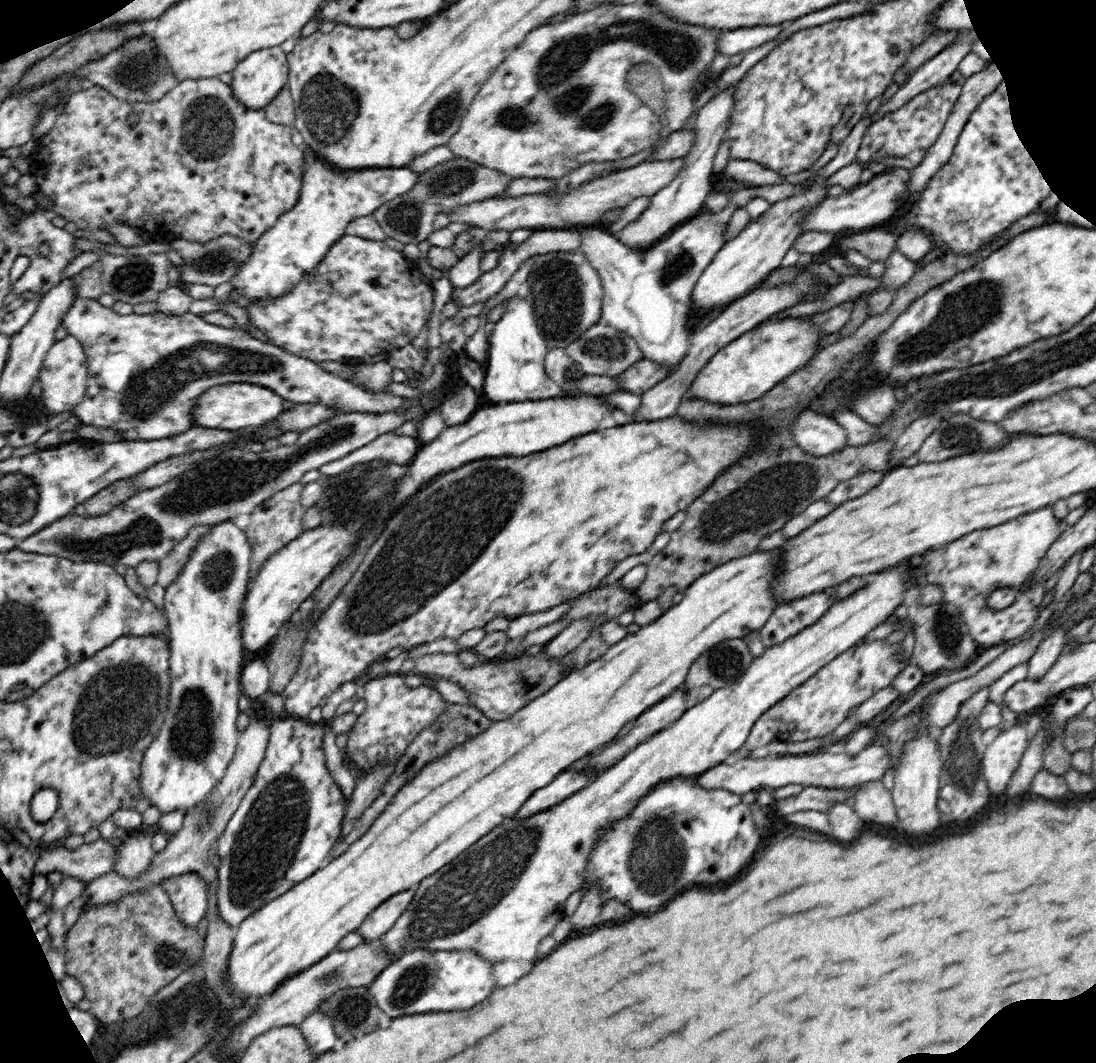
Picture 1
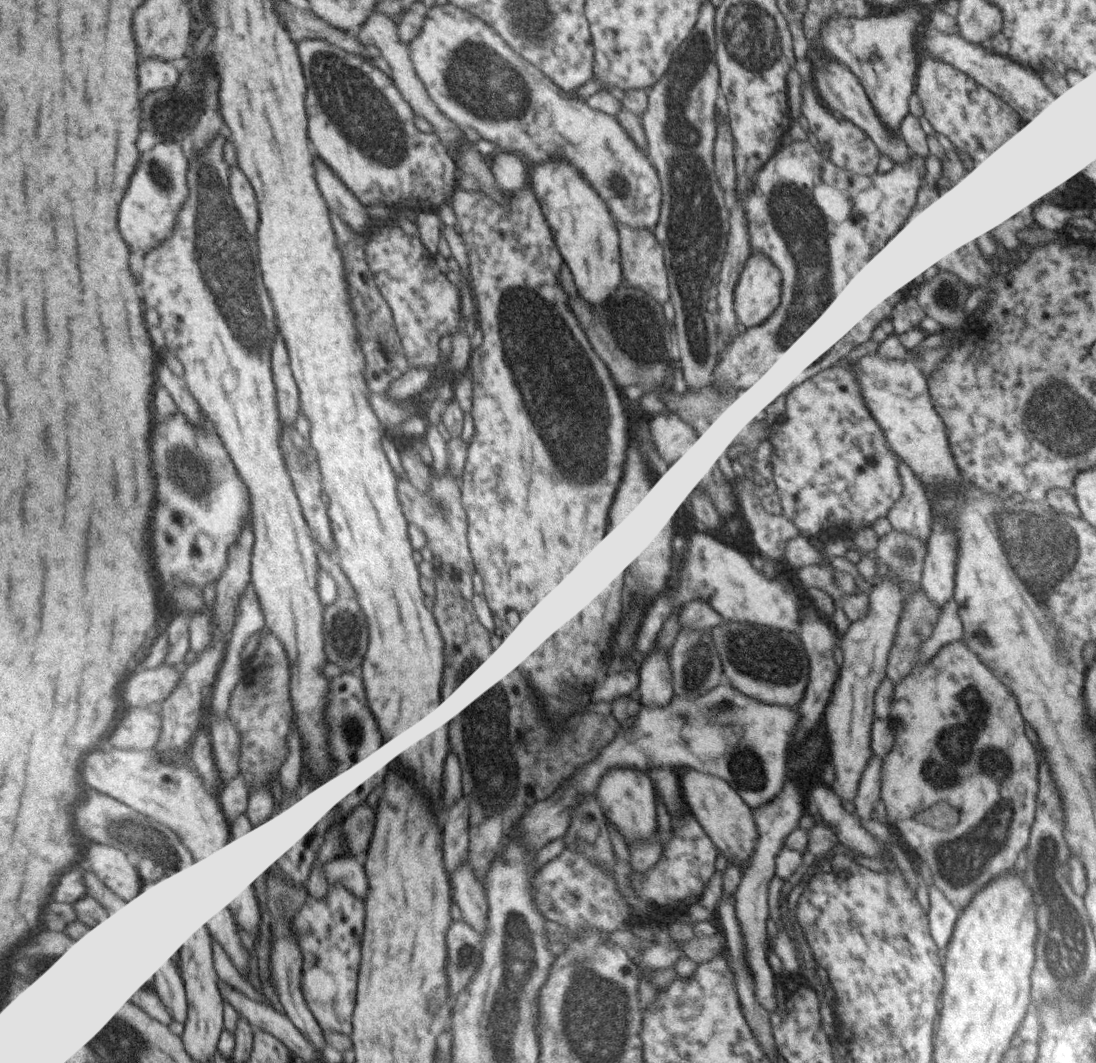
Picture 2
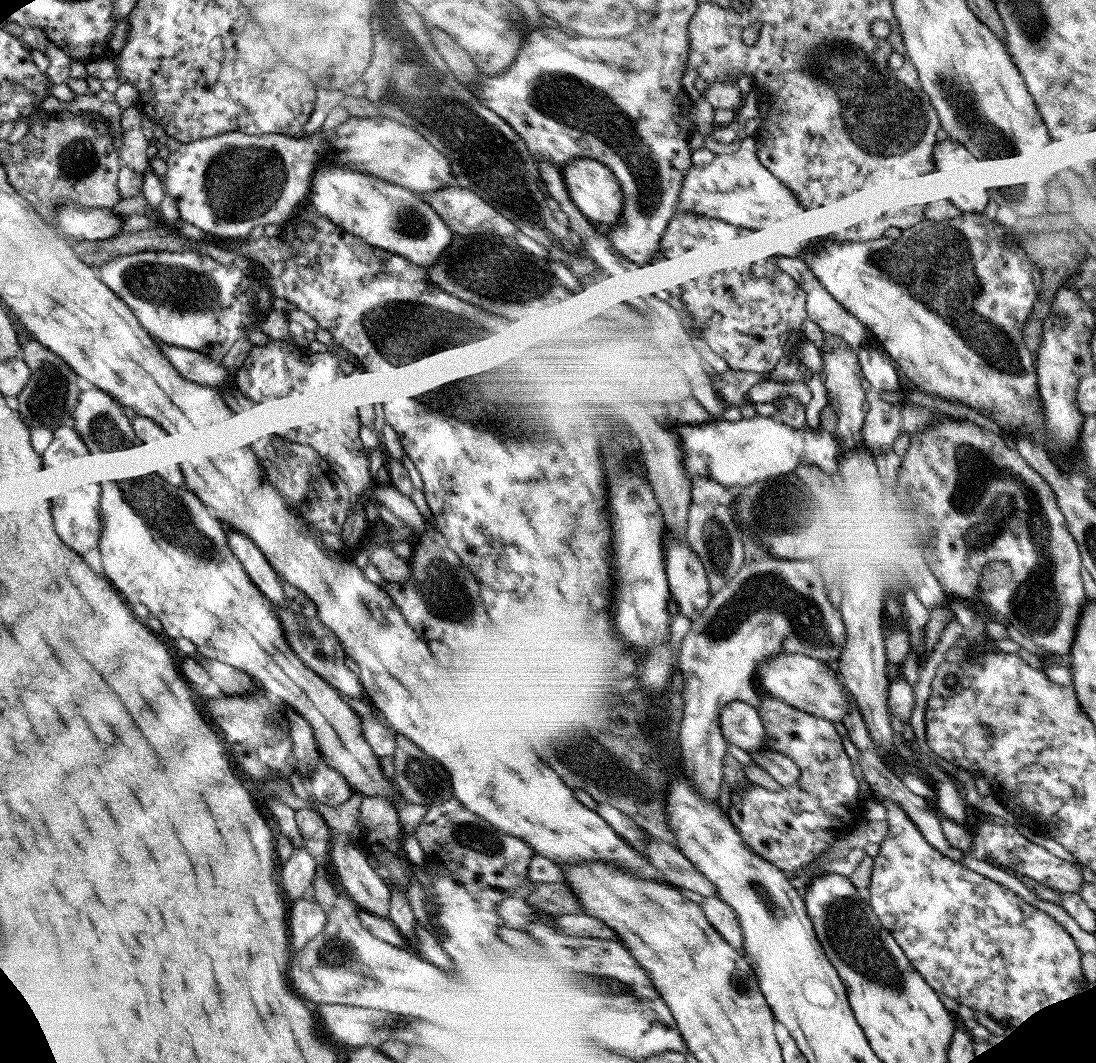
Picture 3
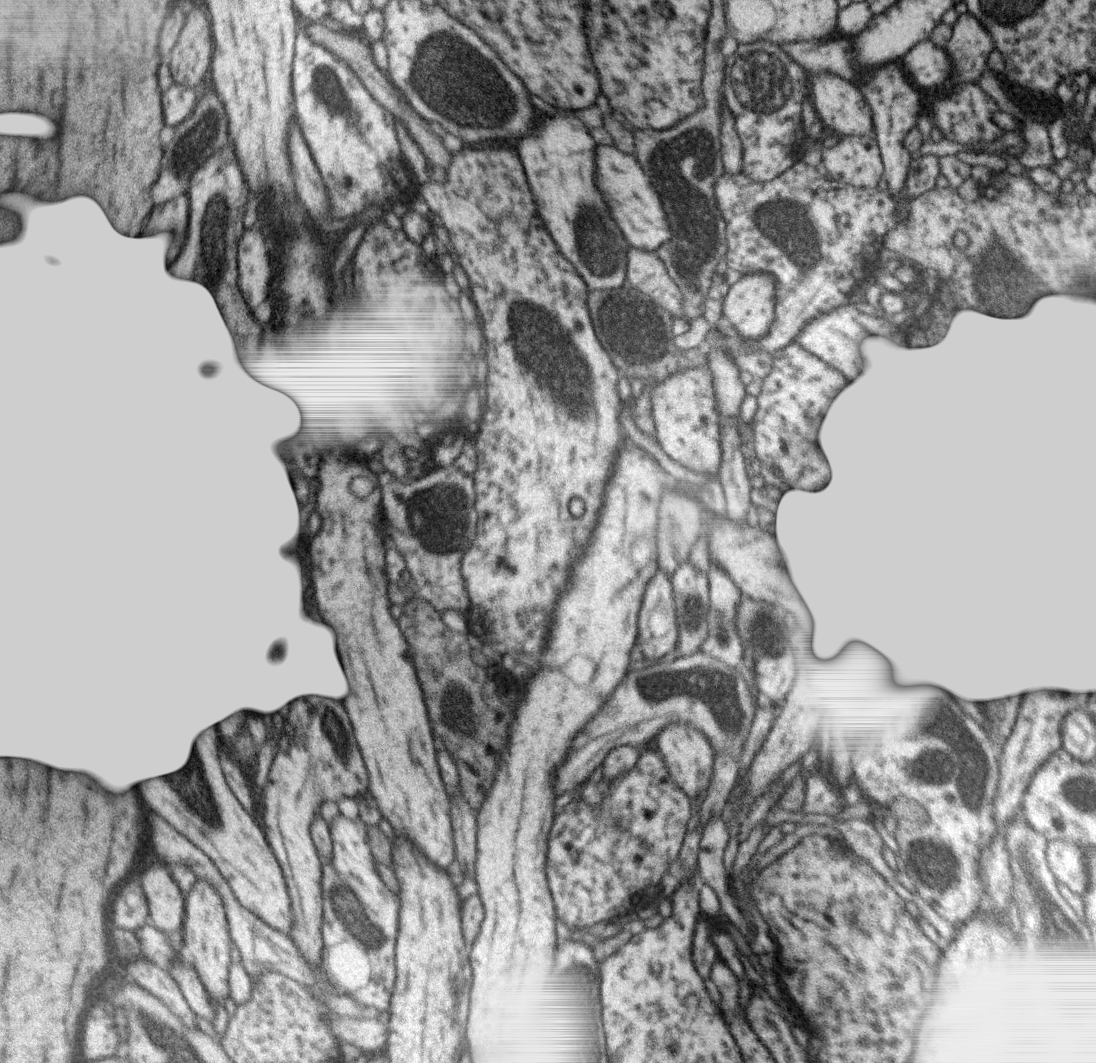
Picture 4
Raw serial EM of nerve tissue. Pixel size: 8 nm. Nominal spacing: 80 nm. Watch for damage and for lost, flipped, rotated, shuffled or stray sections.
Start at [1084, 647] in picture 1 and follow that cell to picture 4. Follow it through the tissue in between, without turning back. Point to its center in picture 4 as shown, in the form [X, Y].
[207, 940]

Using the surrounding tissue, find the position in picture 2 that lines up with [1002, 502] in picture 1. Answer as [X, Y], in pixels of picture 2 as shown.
[377, 997]

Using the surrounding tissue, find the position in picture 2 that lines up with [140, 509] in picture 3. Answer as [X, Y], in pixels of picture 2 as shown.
[204, 231]

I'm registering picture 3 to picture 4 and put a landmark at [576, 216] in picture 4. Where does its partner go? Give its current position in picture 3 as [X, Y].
[369, 202]

